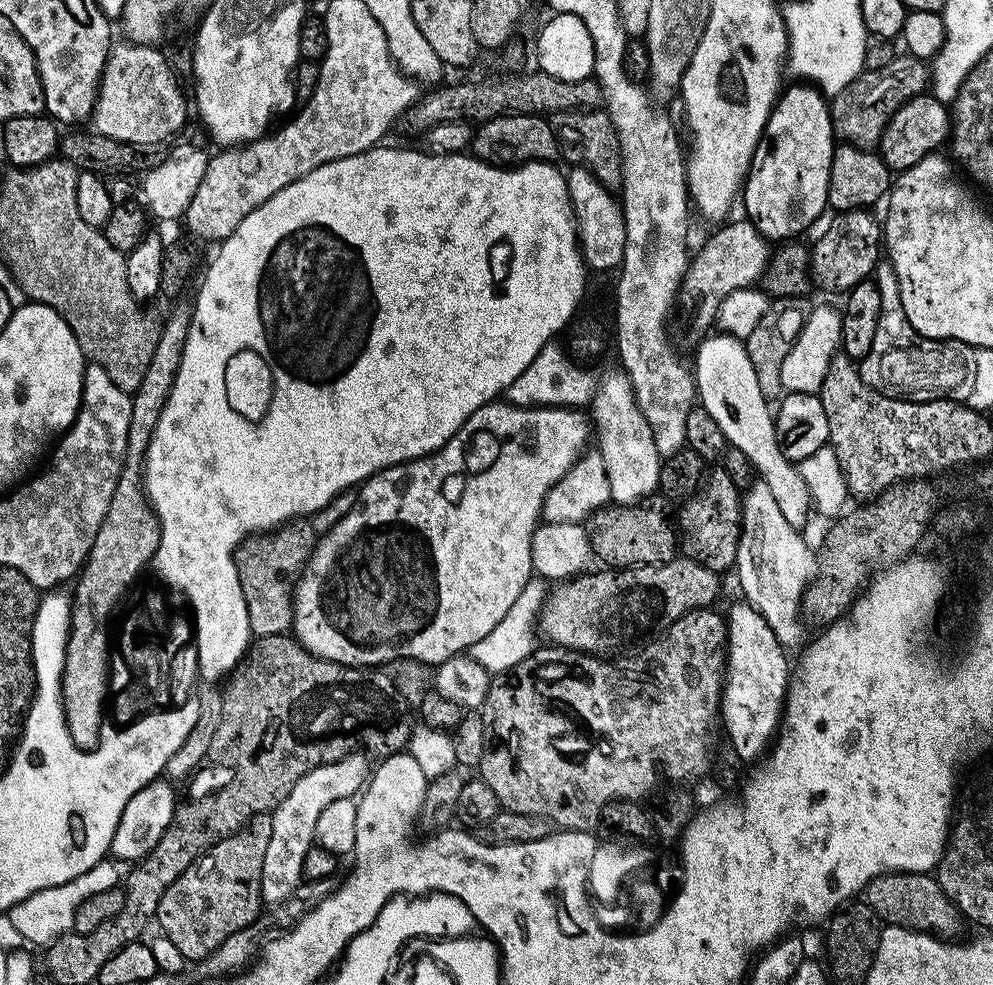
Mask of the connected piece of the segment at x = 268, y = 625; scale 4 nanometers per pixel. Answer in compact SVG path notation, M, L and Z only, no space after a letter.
M308 518L292 520L267 534L257 534L236 549L236 565L253 637L282 636L294 628L296 584L316 549L318 531Z

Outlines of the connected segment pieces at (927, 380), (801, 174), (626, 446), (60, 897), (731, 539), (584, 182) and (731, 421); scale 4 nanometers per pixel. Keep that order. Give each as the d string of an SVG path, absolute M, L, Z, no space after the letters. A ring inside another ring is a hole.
M889 262L877 264L874 279L882 294L882 314L874 334L870 354L859 361L860 377L872 388L879 388L897 400L913 400L921 404L931 400L966 402L974 391L974 358L976 349L957 340L926 338L910 326L906 310L902 310L902 294L898 290L896 270Z
M792 82L781 91L772 108L770 118L760 135L756 152L752 156L752 167L742 189L742 204L747 219L757 230L772 242L788 242L799 232L804 232L828 208L828 187L832 154L838 144L832 134L832 109L824 92L812 82Z
M617 370L609 374L605 380L599 381L595 396L590 401L591 419L594 421L595 431L600 436L598 450L606 462L606 472L610 474L610 488L612 500L616 504L638 504L647 501L660 487L660 466L662 457L658 454L658 446L654 446L654 434L650 430L650 422L646 422L646 414L638 406L634 398L632 383L628 373Z
M111 859L99 860L94 866L90 866L90 870L86 870L86 874L78 874L78 878L70 878L70 882L62 882L62 886L50 886L30 894L30 898L26 898L12 907L7 912L7 916L10 921L14 922L15 929L19 931L25 942L29 945L32 943L47 946L53 940L57 940L59 936L73 931L74 914L78 910L78 906L82 906L82 902L86 902L86 898L90 898L94 894L102 894L102 890L110 890L121 883L122 872L120 876L120 872L115 866L117 867Z
M723 470L707 477L706 483L695 496L689 496L678 508L678 528L682 540L688 543L689 553L710 562L717 570L735 569L740 534L744 523L742 491ZM680 508L680 512L679 512ZM705 556L705 557L704 557Z
M576 166L571 171L567 173L566 179L584 263L593 273L619 269L626 254L626 222L621 201L608 193L611 191L589 168Z
M719 334L703 337L694 360L694 375L699 407L705 408L714 417L714 422L726 434L729 445L746 454L753 469L771 488L778 501L778 510L786 517L790 526L800 528L808 520L808 508L813 507L812 495L802 478L799 467L786 458L780 449L780 439L776 437L776 422L770 402L758 387L758 374L750 363L747 343L739 336Z

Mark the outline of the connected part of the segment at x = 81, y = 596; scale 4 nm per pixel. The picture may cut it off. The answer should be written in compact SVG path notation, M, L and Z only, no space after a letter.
M176 304L172 313L163 319L158 347L154 358L142 378L142 386L132 396L130 410L130 434L126 442L124 469L118 478L110 510L98 534L94 546L90 546L88 559L75 577L76 593L71 593L72 621L66 642L64 659L64 713L70 730L70 738L84 752L93 752L101 747L100 726L106 720L106 701L110 696L110 663L108 664L108 623L116 603L128 592L128 587L140 576L144 567L151 565L160 545L160 519L144 493L144 456L148 452L154 428L168 401L170 390L182 362L182 350L192 323L193 305Z

